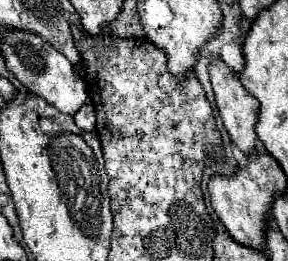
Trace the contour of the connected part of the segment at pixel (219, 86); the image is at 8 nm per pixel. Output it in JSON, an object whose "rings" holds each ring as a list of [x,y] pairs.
{"rings":[[[212,56],[212,62],[208,66],[208,74],[210,74],[210,82],[214,88],[214,96],[216,96],[216,106],[220,112],[220,118],[224,122],[224,128],[228,130],[232,142],[244,152],[250,154],[256,148],[256,132],[254,132],[254,122],[258,118],[258,100],[246,92],[246,88],[240,84],[238,76],[224,64],[224,60],[220,56]]]}

